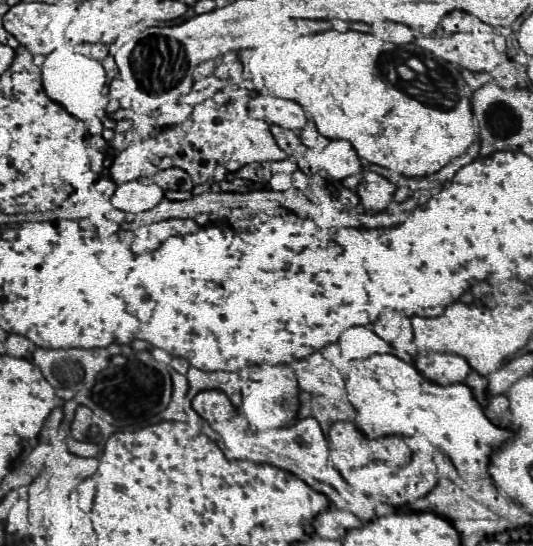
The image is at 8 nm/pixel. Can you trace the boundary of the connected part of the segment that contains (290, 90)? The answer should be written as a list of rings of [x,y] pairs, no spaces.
[[[326,31],[326,33],[318,33],[318,35],[304,35],[292,43],[288,43],[286,47],[274,49],[268,57],[262,59],[260,63],[262,67],[262,75],[264,75],[264,85],[266,89],[282,99],[292,99],[296,103],[300,103],[312,117],[314,123],[318,127],[318,131],[328,137],[328,139],[346,139],[354,145],[358,157],[368,163],[368,165],[378,165],[378,167],[386,167],[390,173],[396,175],[404,175],[404,177],[428,177],[436,171],[440,171],[444,165],[460,159],[470,145],[476,139],[476,125],[474,125],[474,115],[472,115],[472,107],[470,107],[470,87],[466,85],[466,81],[458,75],[458,67],[450,65],[438,57],[434,57],[432,53],[426,53],[424,49],[416,47],[414,43],[398,47],[398,45],[390,45],[386,41],[378,41],[378,37],[374,35],[364,35],[364,33],[356,33],[356,31],[346,31],[346,33],[338,33],[338,31]]]

